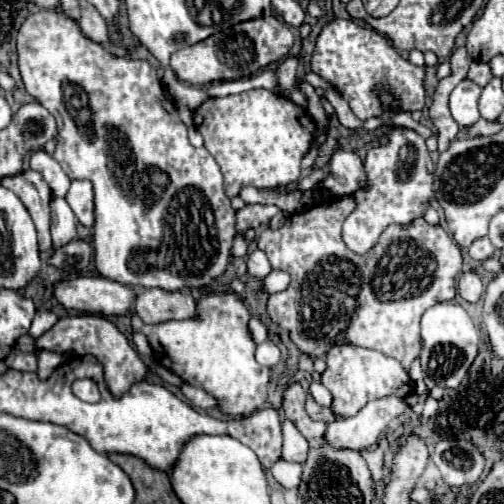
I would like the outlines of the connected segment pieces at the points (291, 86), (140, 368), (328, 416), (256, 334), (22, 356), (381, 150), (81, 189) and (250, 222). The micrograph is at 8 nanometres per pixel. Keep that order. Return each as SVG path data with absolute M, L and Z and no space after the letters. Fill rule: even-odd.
M287 57L279 67L277 67L277 89L279 95L289 97L295 105L307 109L307 101L305 95L299 93L299 89L295 87L295 79L297 79L297 59L295 57Z
M75 315L75 317L63 317L59 319L47 333L43 333L35 341L37 351L53 351L53 353L67 353L75 351L77 355L95 355L99 363L103 365L105 371L105 383L119 399L119 395L125 395L133 383L143 381L149 375L149 365L139 359L137 351L127 343L123 333L105 317L95 317L95 315Z
M311 395L307 397L307 413L309 413L311 419L315 419L315 421L325 421L325 423L337 419L337 417L331 413L329 407L321 407L321 405L317 405L317 403L311 399Z
M253 315L253 317L249 319L249 325L247 325L247 327L251 327L251 337L255 339L255 343L267 341L267 327L265 327L265 323L261 321L259 315Z
M11 351L5 357L5 363L9 369L15 369L15 371L37 371L37 355L35 353Z
M395 129L389 135L387 145L373 147L367 151L363 161L367 187L363 191L355 191L355 209L343 223L343 241L345 245L363 255L371 251L371 247L379 241L379 235L391 225L399 223L401 227L411 225L415 219L425 215L425 205L433 199L433 161L425 147L425 139L413 129ZM401 149L407 151L407 161L401 157Z
M79 179L79 181L71 181L69 193L67 193L67 203L73 209L75 217L79 219L79 223L83 223L85 227L93 227L95 223L95 215L93 215L93 185L87 179Z
M247 205L245 209L237 211L237 229L245 231L249 227L259 227L263 223L269 223L269 219L281 209L275 205Z

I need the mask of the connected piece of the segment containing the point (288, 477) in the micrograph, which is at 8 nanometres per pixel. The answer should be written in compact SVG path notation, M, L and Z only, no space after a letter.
M279 459L273 467L271 467L271 473L273 477L285 487L285 489L295 489L299 483L301 483L301 465L299 463L289 463L289 461L283 461Z

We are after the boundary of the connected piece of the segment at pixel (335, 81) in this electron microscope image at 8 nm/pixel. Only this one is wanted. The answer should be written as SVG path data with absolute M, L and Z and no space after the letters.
M333 19L321 29L311 55L311 71L327 79L359 119L371 119L383 113L383 103L379 99L381 87L391 93L393 109L413 113L425 105L425 69L411 65L383 35L353 19Z

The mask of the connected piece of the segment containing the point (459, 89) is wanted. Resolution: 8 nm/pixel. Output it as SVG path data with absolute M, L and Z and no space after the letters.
M463 79L451 93L449 107L453 119L459 123L459 127L469 127L479 119L477 101L481 95L481 87L473 83L471 79Z

